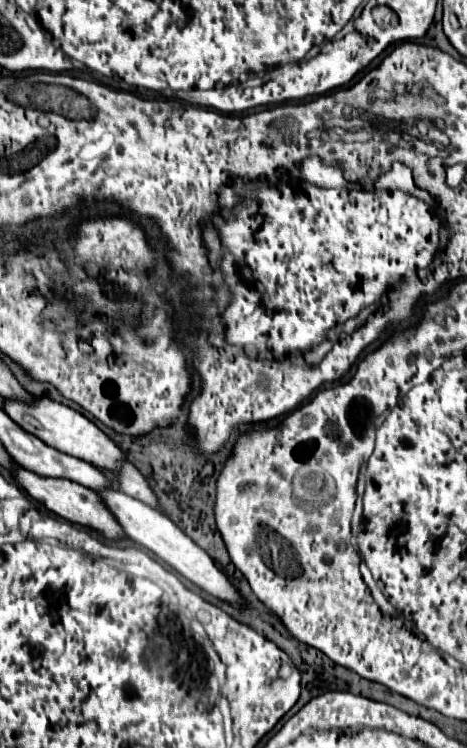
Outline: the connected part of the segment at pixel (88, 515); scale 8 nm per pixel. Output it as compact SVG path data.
M15 465L13 469L13 477L19 481L19 485L39 503L43 503L49 511L53 511L55 515L71 521L71 523L77 523L77 525L83 525L83 527L89 527L97 533L101 533L105 539L111 539L111 541L121 541L125 539L125 531L121 531L121 525L117 523L115 515L107 509L107 505L99 499L97 493L93 493L91 489L85 489L73 481L65 481L65 479L51 479L51 477L39 477L19 465Z

